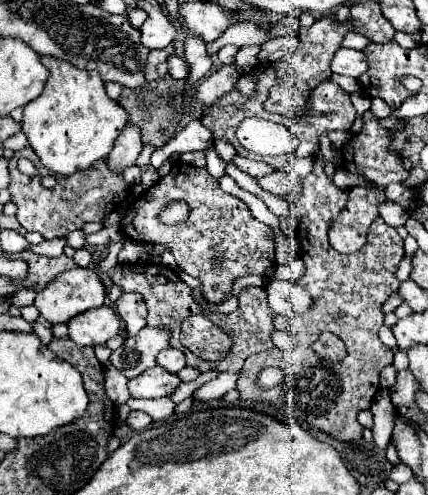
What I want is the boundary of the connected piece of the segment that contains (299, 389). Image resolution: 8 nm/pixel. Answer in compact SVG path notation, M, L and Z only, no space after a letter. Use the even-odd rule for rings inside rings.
M318 154L314 170L306 178L302 178L300 198L292 204L292 216L299 223L297 239L302 249L302 260L306 264L306 274L298 282L310 292L314 304L310 306L310 312L306 312L306 316L300 316L298 320L294 320L294 324L290 322L288 326L294 342L294 356L290 356L288 352L280 352L278 348L250 356L240 372L238 390L244 400L264 400L274 404L286 414L286 418L298 420L304 428L320 428L324 432L330 432L338 440L352 442L360 440L364 430L356 414L372 406L372 400L380 390L380 370L392 364L394 354L378 338L378 330L384 324L384 314L380 306L400 286L396 270L404 256L404 240L380 218L370 226L366 244L358 252L336 252L328 242L328 230L338 212L342 212L347 200L348 190L334 186L334 182L326 176L322 156ZM326 330L338 334L344 340L348 356L340 364L330 364L326 370L320 370L320 362L310 352L310 344ZM280 362L286 380L282 380L272 390L256 388L254 382L258 372L266 366L278 366Z

